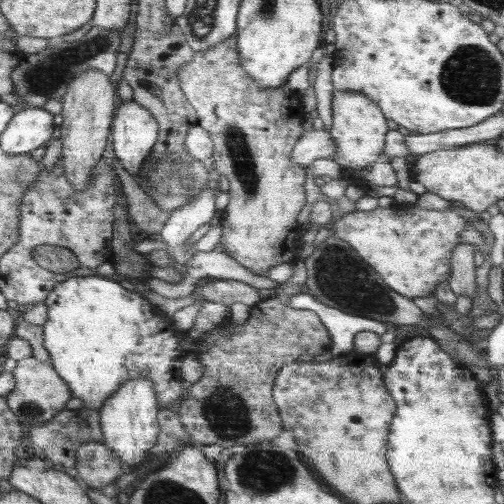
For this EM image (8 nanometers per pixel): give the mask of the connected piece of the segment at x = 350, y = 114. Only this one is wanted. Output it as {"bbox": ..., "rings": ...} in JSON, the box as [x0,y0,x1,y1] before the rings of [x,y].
{"bbox":[329,90,398,188],"rings":[[[336,90],[333,91],[331,105],[333,117],[329,130],[332,140],[336,142],[336,151],[331,159],[342,168],[344,180],[350,178],[351,183],[363,188],[372,186],[372,184],[374,186],[398,185],[396,172],[390,165],[391,158],[382,153],[389,128],[378,104],[370,98],[366,98],[362,92]]]}

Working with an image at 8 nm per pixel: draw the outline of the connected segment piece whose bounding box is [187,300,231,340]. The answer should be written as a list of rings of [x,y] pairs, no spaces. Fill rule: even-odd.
[[[203,301],[194,318],[194,325],[187,331],[187,335],[194,340],[200,339],[209,332],[208,330],[222,326],[228,316],[231,316],[230,305],[226,305],[222,301]]]

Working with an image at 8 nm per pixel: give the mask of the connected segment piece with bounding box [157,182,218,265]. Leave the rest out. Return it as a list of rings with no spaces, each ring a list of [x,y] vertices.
[[[215,182],[204,187],[195,198],[185,206],[180,206],[169,214],[168,221],[158,234],[158,239],[167,245],[166,252],[174,258],[176,263],[185,264],[189,260],[188,248],[184,243],[200,226],[207,224],[217,211],[215,198],[217,194]]]

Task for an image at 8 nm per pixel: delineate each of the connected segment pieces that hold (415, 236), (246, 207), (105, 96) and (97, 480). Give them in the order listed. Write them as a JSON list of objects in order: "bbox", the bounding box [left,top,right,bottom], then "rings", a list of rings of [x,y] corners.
[{"bbox":[328,204,465,298],"rings":[[[396,204],[389,208],[376,208],[371,212],[354,212],[335,217],[328,230],[350,246],[390,286],[394,292],[406,298],[430,296],[439,283],[449,282],[452,247],[460,244],[459,235],[465,230],[465,221],[459,206],[447,210],[424,210],[413,208],[413,204]]]},{"bbox":[178,34,307,277],"rings":[[[238,34],[228,36],[224,42],[212,46],[206,52],[194,53],[194,58],[178,68],[180,88],[188,102],[194,107],[197,125],[208,131],[213,142],[213,173],[224,175],[229,180],[230,203],[225,209],[220,244],[224,253],[241,265],[255,273],[255,276],[268,277],[272,268],[297,261],[297,251],[300,249],[298,215],[307,201],[304,184],[306,169],[300,168],[290,160],[296,141],[304,135],[302,122],[304,112],[301,96],[292,91],[288,81],[278,88],[265,88],[252,80],[240,64],[238,58]]]},{"bbox":[59,70,116,190],"rings":[[[86,70],[78,74],[61,98],[63,122],[59,126],[60,144],[62,144],[62,168],[74,190],[86,190],[90,186],[92,170],[103,158],[103,152],[111,132],[114,93],[116,93],[110,76],[100,70]]]},{"bbox":[76,442,120,488],"rings":[[[86,442],[76,455],[76,470],[89,488],[102,488],[120,474],[120,458],[103,442]]]}]

